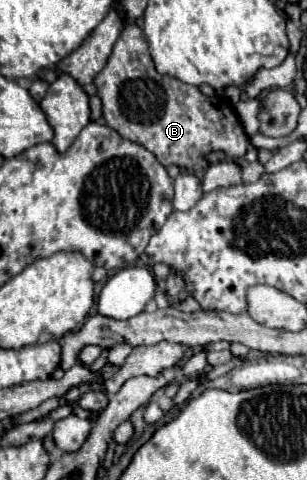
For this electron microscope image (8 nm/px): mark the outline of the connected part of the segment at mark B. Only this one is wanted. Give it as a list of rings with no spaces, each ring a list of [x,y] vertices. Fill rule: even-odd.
[[[127,25],[121,31],[111,57],[107,59],[107,65],[95,77],[93,83],[97,87],[97,95],[103,101],[105,123],[111,129],[115,129],[121,137],[151,151],[157,157],[157,161],[165,167],[177,165],[177,167],[181,167],[181,171],[201,173],[203,169],[209,167],[209,161],[205,157],[213,151],[223,151],[227,155],[227,159],[243,157],[247,151],[247,145],[249,145],[247,135],[237,119],[237,113],[229,105],[229,101],[223,97],[217,97],[217,95],[205,97],[195,85],[185,85],[183,81],[179,81],[175,77],[157,73],[153,61],[151,61],[151,55],[147,51],[147,39],[137,25]]]

